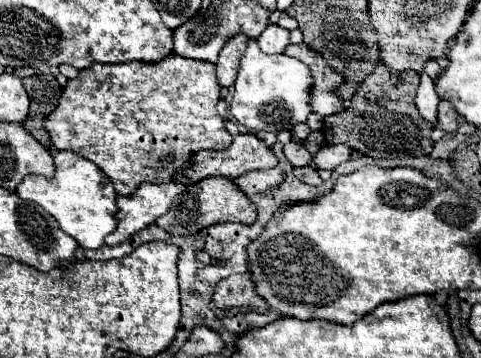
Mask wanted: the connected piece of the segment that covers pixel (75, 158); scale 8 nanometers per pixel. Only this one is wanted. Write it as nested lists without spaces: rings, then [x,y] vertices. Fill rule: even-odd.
[[[54,152],[56,172],[52,180],[44,180],[40,176],[24,178],[16,188],[16,194],[26,200],[42,206],[48,214],[52,214],[60,228],[70,234],[82,248],[100,248],[104,238],[116,228],[116,190],[112,182],[104,176],[104,172],[90,160],[74,154],[74,152]]]

